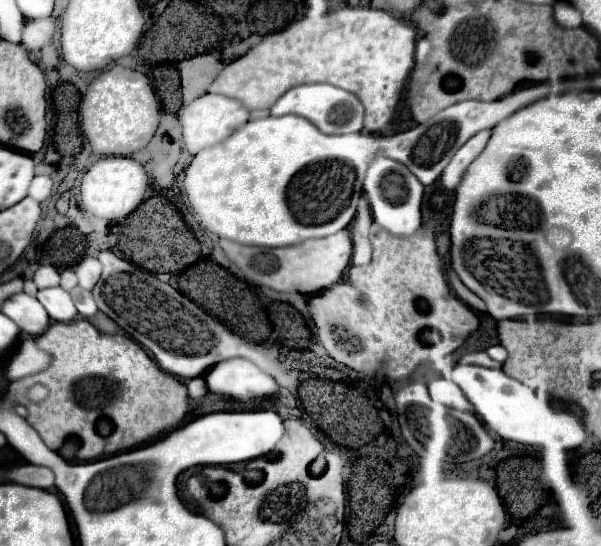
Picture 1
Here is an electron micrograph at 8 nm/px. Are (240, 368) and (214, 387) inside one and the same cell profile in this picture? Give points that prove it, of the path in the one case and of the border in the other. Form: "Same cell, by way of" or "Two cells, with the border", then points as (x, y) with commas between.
Same cell, by way of (226, 372)

